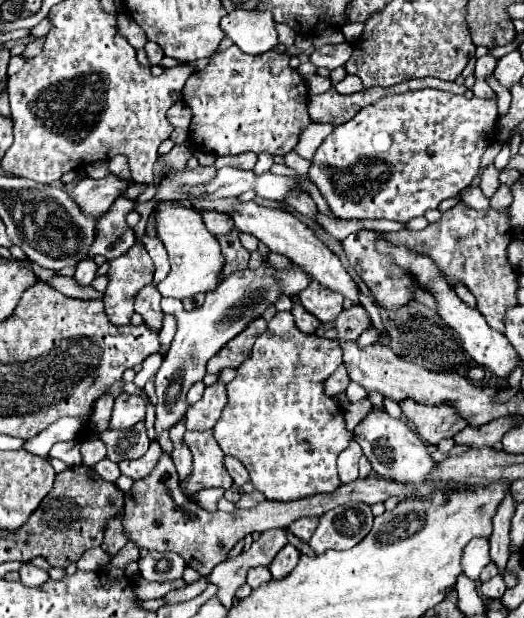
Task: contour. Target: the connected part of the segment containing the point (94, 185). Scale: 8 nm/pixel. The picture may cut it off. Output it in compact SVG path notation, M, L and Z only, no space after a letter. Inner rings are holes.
M108 174L102 180L82 178L76 184L68 186L66 192L74 200L74 204L82 208L82 214L96 218L96 216L102 216L112 206L112 202L120 196L120 192L126 190L128 186L130 182Z

